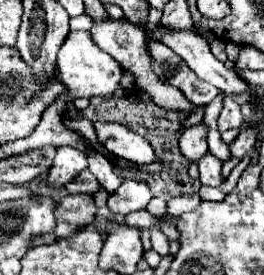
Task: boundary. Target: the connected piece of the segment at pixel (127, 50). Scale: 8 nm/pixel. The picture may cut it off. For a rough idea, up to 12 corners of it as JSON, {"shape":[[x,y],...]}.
{"shape":[[127,20],[95,22],[91,38],[127,68],[157,106],[191,114],[181,90],[157,78],[149,36]]}

